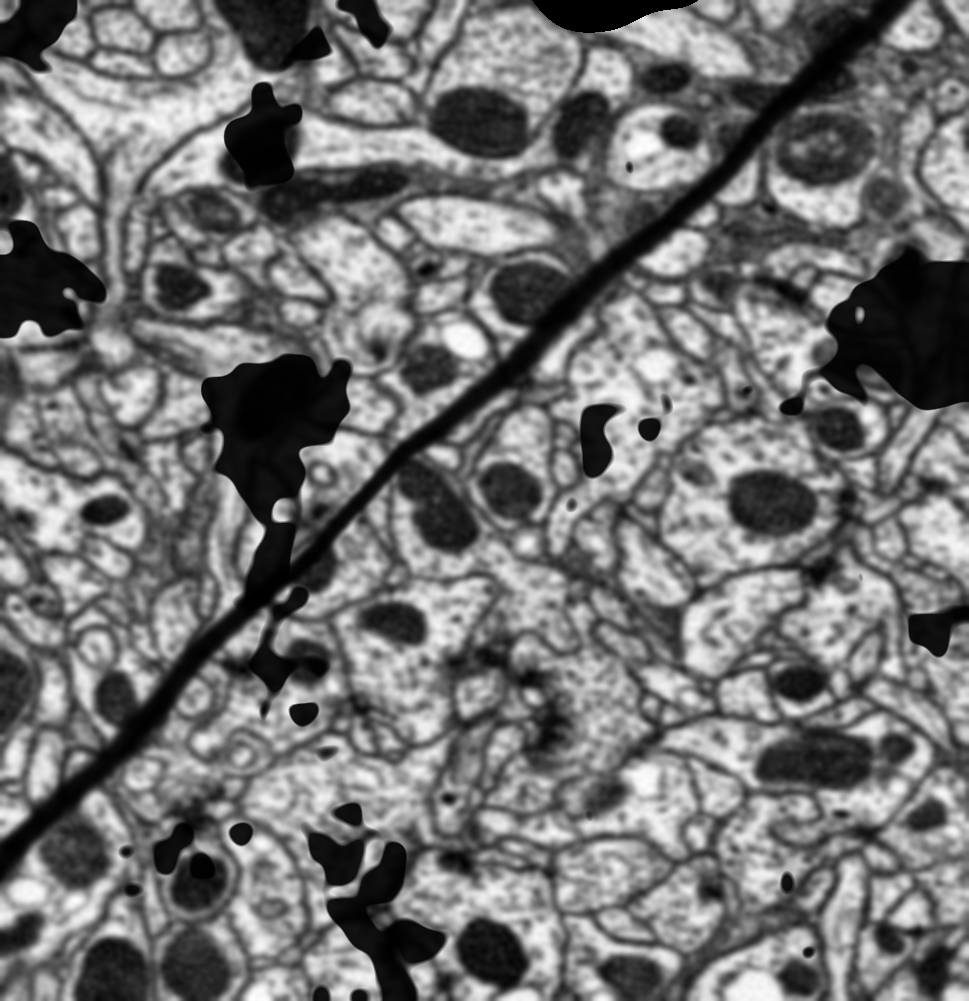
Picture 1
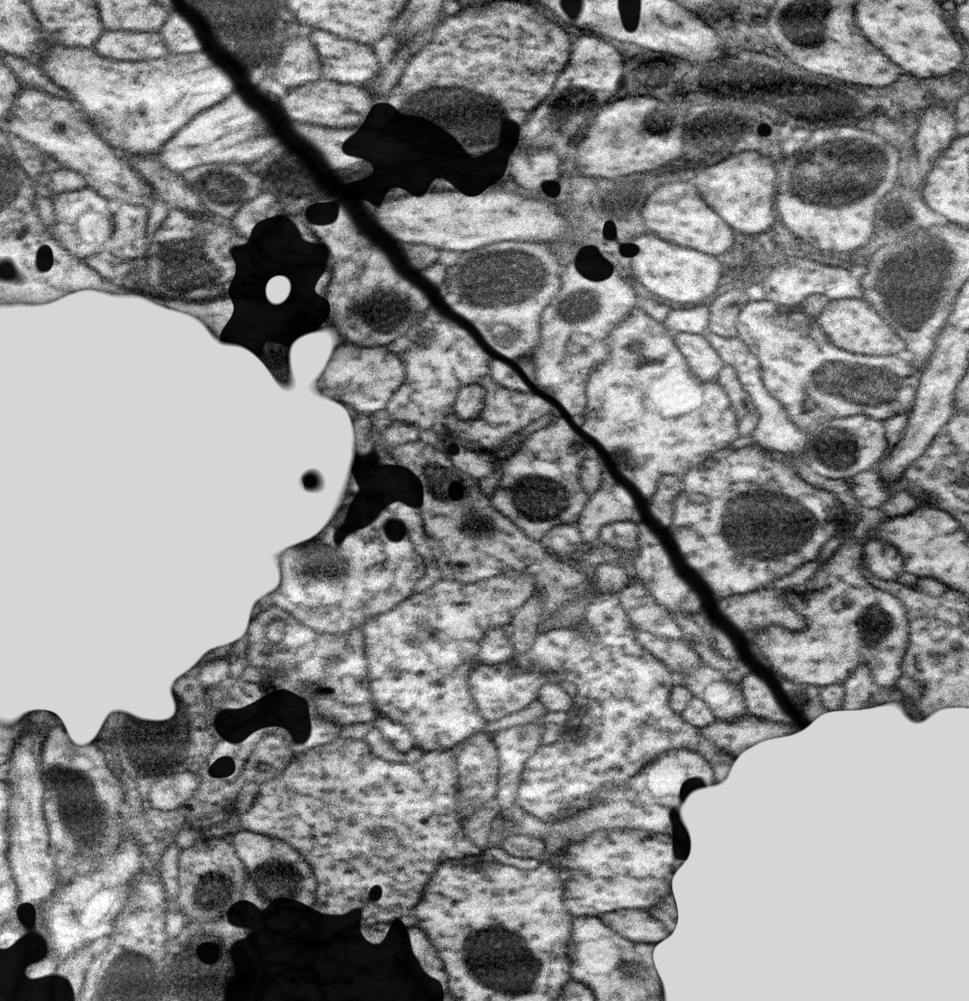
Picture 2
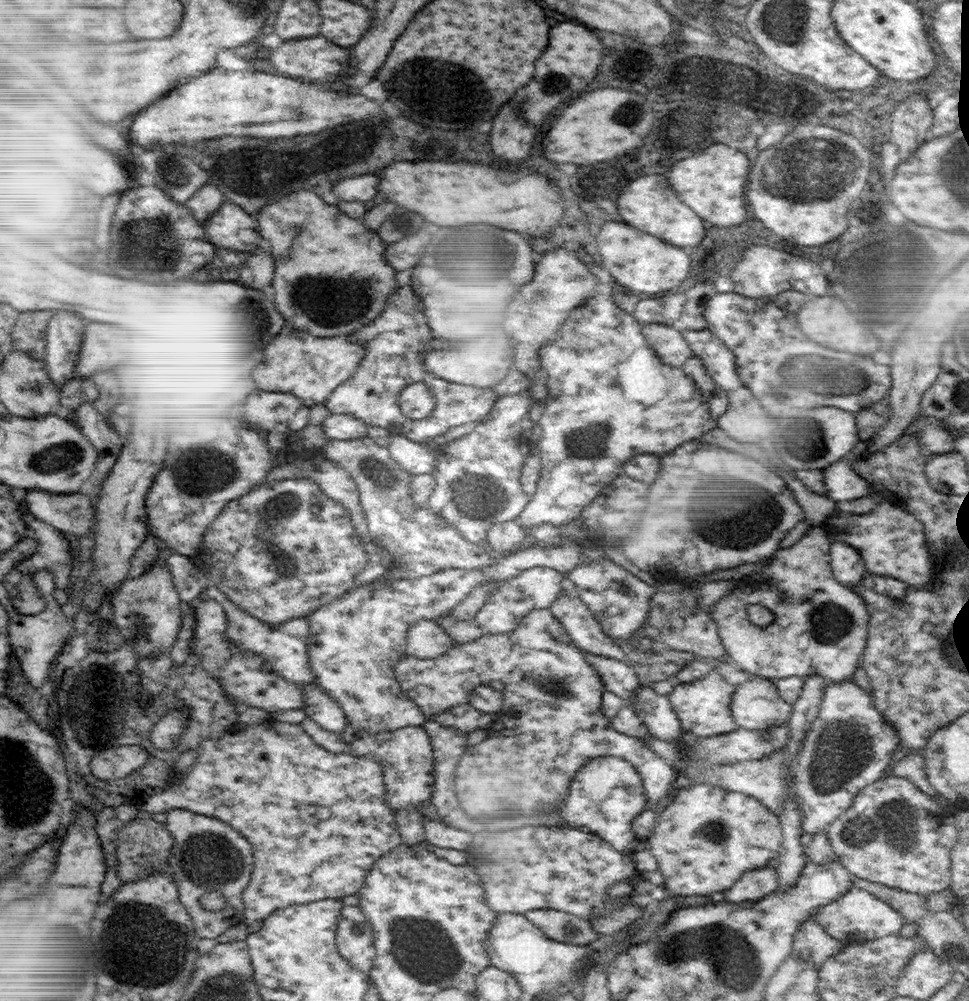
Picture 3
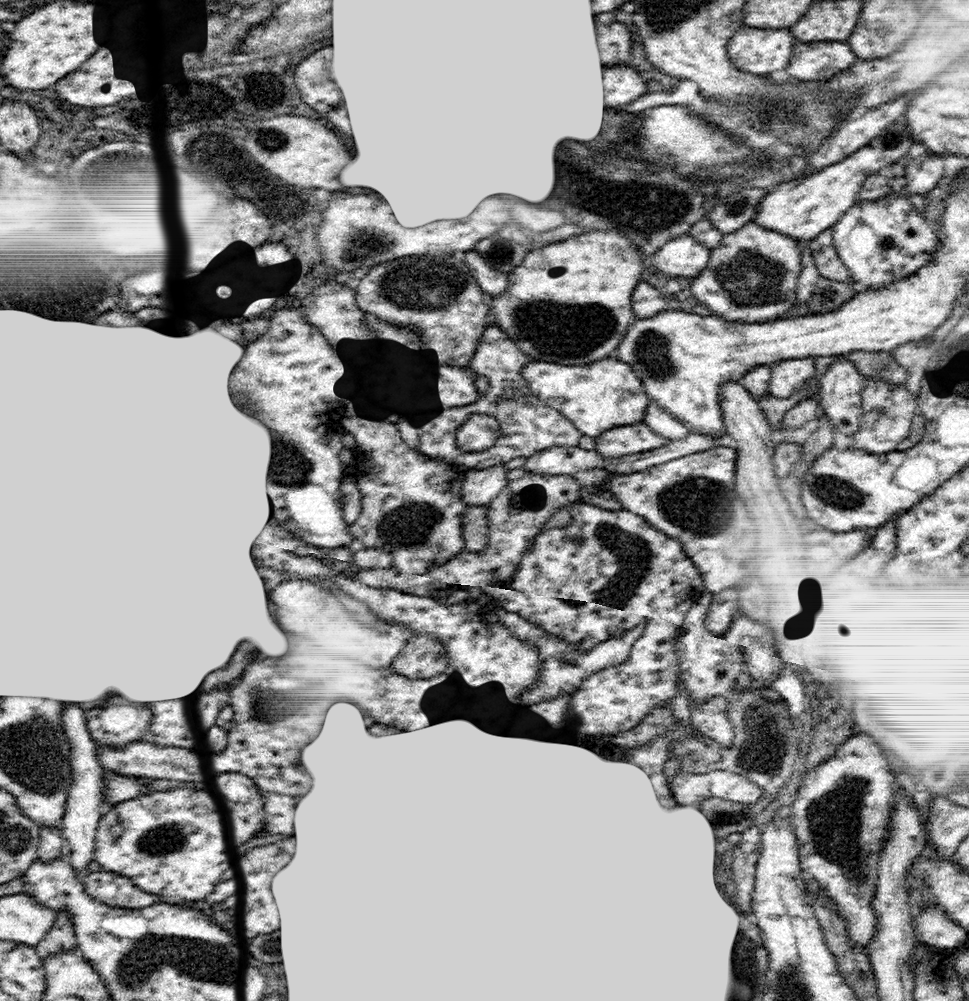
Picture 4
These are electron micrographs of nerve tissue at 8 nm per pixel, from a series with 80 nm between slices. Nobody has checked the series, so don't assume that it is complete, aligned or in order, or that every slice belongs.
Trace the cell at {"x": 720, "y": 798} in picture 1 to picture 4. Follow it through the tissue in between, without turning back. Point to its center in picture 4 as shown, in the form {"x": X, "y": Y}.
{"x": 283, "y": 740}

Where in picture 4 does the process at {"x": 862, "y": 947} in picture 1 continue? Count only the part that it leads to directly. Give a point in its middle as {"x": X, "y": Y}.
{"x": 61, "y": 938}

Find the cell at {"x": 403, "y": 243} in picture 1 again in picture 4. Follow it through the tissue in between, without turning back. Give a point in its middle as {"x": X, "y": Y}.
{"x": 539, "y": 219}

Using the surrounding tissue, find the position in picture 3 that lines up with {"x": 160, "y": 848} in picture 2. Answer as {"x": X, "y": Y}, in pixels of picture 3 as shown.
{"x": 94, "y": 820}

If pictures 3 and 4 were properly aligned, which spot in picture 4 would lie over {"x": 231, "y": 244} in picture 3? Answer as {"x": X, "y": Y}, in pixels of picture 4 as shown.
{"x": 675, "y": 278}

